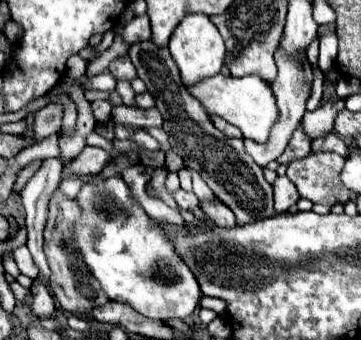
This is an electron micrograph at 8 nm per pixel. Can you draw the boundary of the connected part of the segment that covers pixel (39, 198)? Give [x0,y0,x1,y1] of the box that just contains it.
[21,159,63,281]

